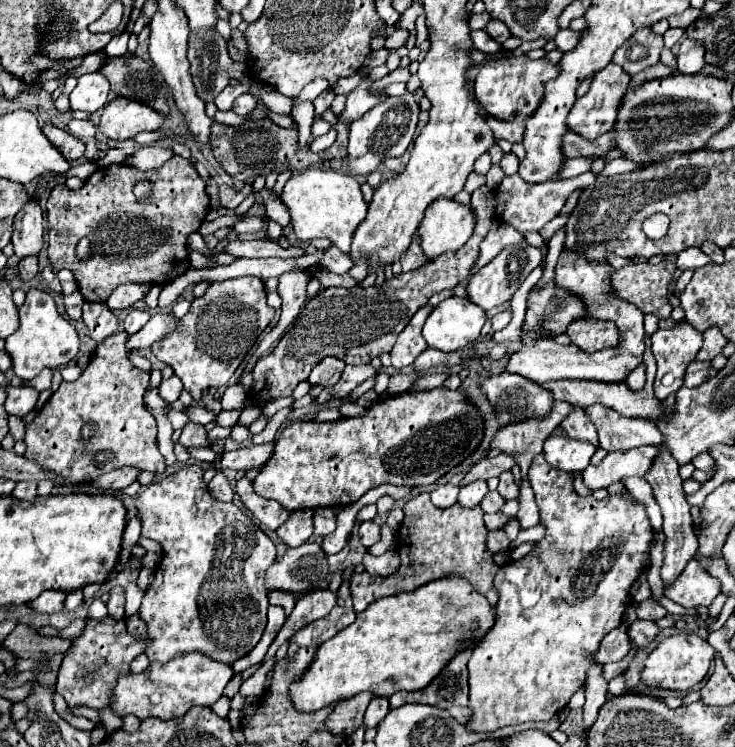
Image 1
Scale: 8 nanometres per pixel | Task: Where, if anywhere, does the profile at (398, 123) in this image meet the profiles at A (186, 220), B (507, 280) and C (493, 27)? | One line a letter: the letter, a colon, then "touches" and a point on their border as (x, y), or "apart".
A: apart
B: apart
C: apart

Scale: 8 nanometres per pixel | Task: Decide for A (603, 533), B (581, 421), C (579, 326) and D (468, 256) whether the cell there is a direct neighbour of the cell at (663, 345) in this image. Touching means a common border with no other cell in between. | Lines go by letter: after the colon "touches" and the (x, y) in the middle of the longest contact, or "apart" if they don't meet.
A: apart
B: apart
C: apart
D: apart

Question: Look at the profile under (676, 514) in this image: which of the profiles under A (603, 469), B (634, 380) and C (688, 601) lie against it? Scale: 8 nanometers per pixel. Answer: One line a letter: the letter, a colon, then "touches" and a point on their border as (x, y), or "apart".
A: touches (652, 464)
B: apart
C: touches (680, 572)

